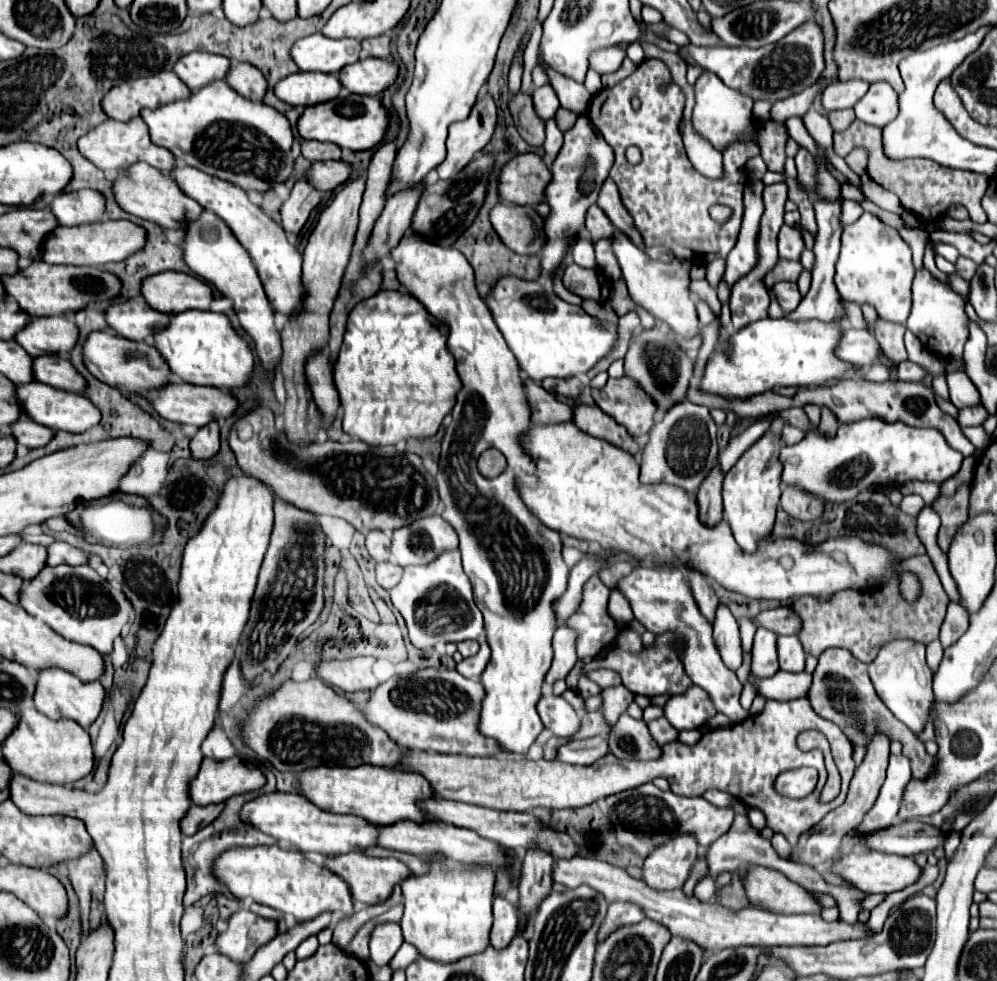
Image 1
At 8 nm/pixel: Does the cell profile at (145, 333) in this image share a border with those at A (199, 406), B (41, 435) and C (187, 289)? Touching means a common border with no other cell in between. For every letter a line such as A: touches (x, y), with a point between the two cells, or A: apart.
A: apart
B: apart
C: touches (153, 308)

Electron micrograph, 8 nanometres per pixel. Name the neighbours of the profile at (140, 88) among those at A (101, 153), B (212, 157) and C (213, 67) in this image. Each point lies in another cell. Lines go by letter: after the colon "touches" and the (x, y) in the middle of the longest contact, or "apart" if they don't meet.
A: touches (124, 121)
B: touches (164, 104)
C: touches (182, 81)

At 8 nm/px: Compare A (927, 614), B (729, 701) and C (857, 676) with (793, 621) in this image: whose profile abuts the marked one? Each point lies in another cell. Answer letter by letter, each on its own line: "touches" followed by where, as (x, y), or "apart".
A: touches (797, 615)
B: apart
C: apart

